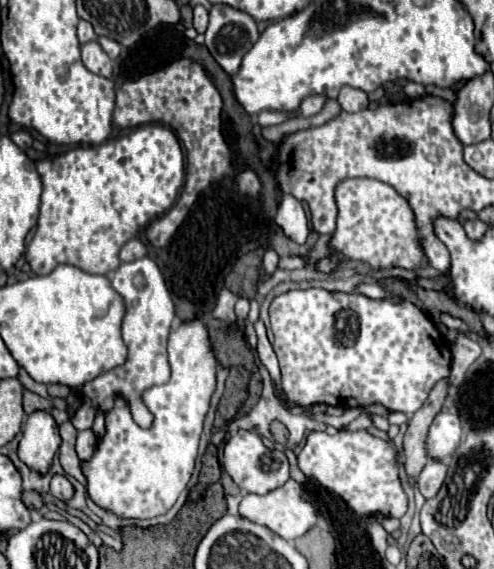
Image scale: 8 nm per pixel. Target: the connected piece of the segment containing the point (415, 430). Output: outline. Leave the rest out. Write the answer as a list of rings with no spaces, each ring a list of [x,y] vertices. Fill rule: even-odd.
[[[441,380],[439,384],[435,384],[435,388],[431,390],[425,404],[409,420],[405,440],[403,440],[403,450],[405,450],[405,472],[407,472],[407,478],[411,484],[417,482],[419,472],[429,462],[429,458],[425,454],[425,436],[427,436],[427,430],[429,430],[433,418],[439,414],[441,406],[443,406],[447,390],[449,390],[447,380]]]

